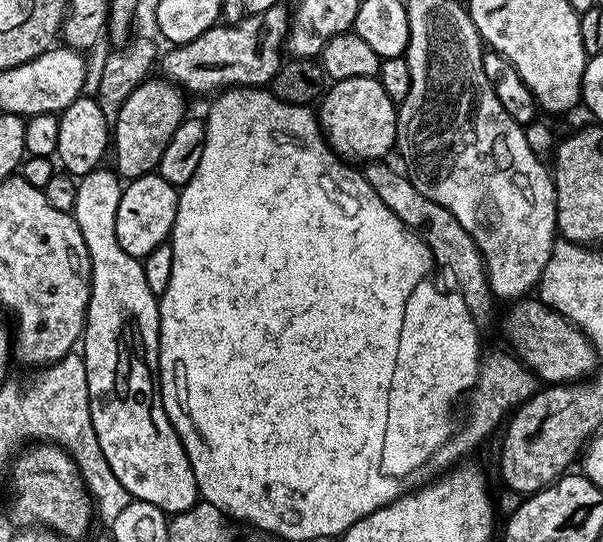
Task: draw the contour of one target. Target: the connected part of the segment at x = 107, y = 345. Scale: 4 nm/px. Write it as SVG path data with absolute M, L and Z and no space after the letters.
M101 166L79 177L74 198L78 230L82 230L92 263L82 337L90 418L104 459L132 500L153 503L167 514L186 512L198 503L198 493L180 436L158 402L160 305L146 286L143 263L118 246L116 207L122 180L106 168Z

